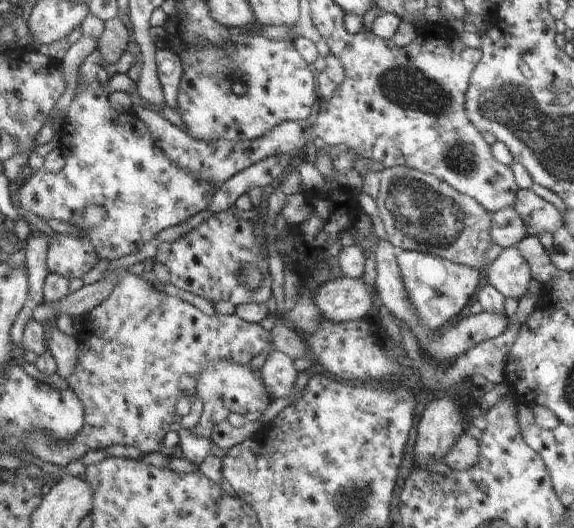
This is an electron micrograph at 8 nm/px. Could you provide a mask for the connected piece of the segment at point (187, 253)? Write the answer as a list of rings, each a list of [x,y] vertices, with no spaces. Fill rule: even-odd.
[[[232,210],[212,213],[196,229],[190,230],[174,242],[161,243],[152,258],[152,264],[165,265],[171,274],[171,284],[178,289],[197,295],[210,303],[230,302],[232,304],[264,304],[271,305],[272,272],[268,266],[268,256],[262,256],[264,238],[262,228],[254,226],[255,218],[244,220]],[[244,264],[256,264],[264,274],[264,284],[254,290],[242,284],[240,272]]]

